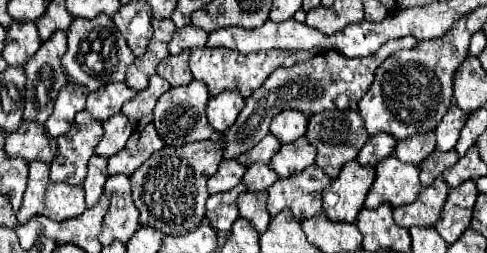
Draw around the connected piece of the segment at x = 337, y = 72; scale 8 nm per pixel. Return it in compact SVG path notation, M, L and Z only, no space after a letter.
M402 37L398 41L388 41L386 45L382 45L382 49L378 53L374 53L370 57L354 57L354 59L342 57L342 53L326 51L326 53L312 57L310 61L302 61L292 67L276 69L262 83L262 87L246 99L246 105L244 105L242 113L238 115L236 123L226 133L220 133L220 137L226 139L224 159L236 159L240 153L246 153L250 147L254 147L262 137L268 135L272 117L286 109L298 109L304 115L312 117L314 113L322 113L326 109L352 107L370 89L374 71L378 69L378 65L392 53L402 51L402 49L412 49L416 43L418 41L414 37Z

